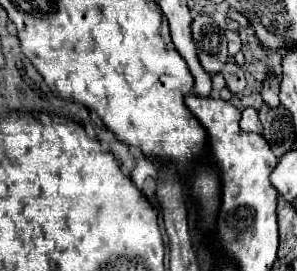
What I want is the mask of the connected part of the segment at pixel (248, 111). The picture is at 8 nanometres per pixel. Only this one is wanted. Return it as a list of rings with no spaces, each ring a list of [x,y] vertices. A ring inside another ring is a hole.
[[[245,108],[245,110],[243,110],[243,116],[241,116],[241,128],[243,128],[245,132],[261,132],[261,130],[263,130],[255,108]]]

